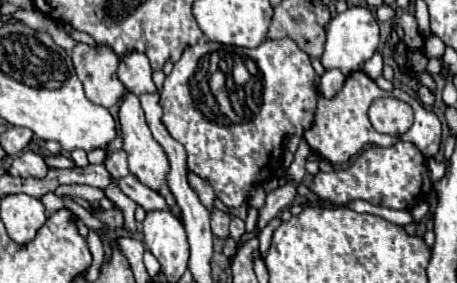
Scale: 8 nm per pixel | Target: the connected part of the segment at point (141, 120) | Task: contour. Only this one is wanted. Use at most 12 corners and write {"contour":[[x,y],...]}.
{"contour":[[125,91],[119,129],[129,171],[165,195],[179,217],[165,183],[169,163],[149,135],[139,97]]}

